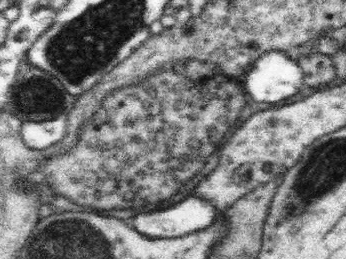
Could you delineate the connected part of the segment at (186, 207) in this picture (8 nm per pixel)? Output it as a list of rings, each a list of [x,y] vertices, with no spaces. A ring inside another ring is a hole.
[[[187,198],[179,204],[175,204],[175,206],[169,206],[169,208],[134,214],[130,221],[131,224],[137,225],[139,233],[151,238],[175,238],[208,227],[213,219],[219,215],[219,212],[209,201],[201,201],[199,198]]]

